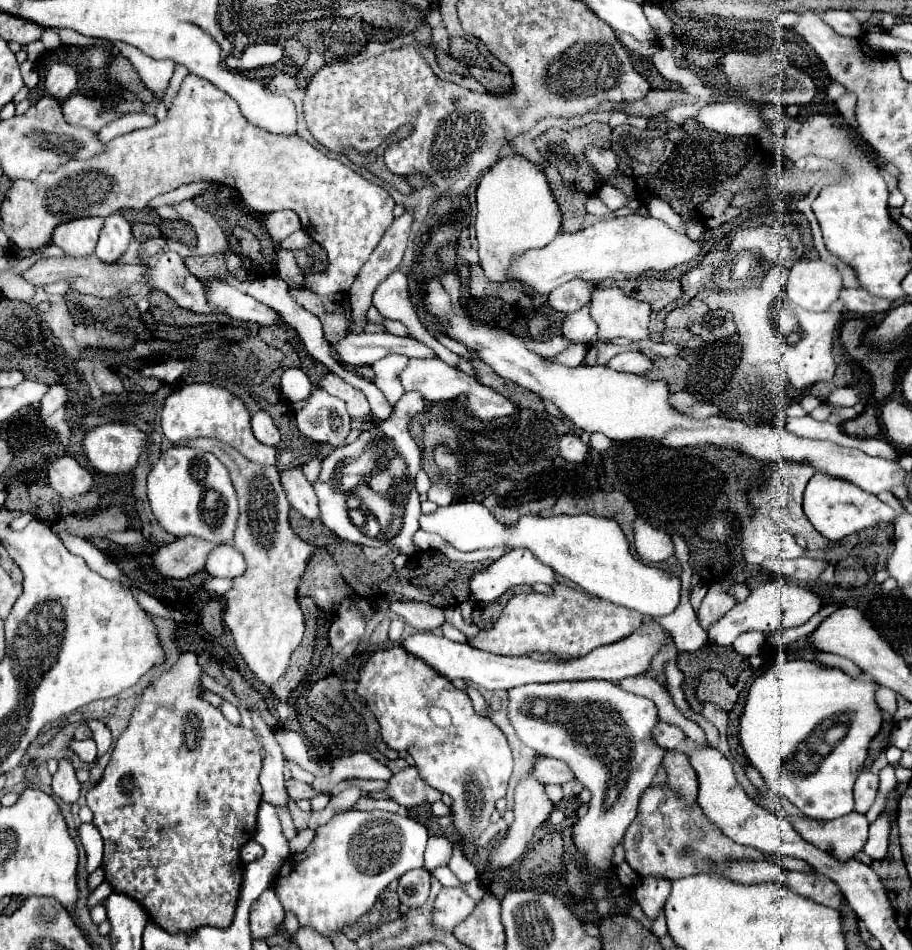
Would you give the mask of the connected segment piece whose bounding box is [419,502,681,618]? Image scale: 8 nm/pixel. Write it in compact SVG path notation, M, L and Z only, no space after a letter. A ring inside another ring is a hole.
M455 502L437 508L433 514L421 514L419 526L425 532L439 534L461 552L481 548L527 548L539 562L549 566L557 576L573 582L585 594L637 610L651 618L671 614L681 598L681 580L643 560L635 560L623 530L611 518L591 514L551 518L521 516L517 524L505 526L479 502Z

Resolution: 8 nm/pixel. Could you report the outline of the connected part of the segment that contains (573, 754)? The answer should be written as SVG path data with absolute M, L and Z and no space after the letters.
M609 680L525 684L525 686L511 688L507 692L507 698L509 698L509 720L513 728L517 730L517 736L521 738L521 742L525 742L527 746L531 746L535 752L543 756L565 762L575 774L575 780L581 782L591 792L587 816L573 826L573 842L585 854L587 858L585 864L591 872L595 874L607 872L613 866L611 854L615 844L623 840L625 830L629 828L629 824L633 822L637 814L637 806L643 792L651 786L653 776L657 768L663 764L663 758L667 754L667 750L661 748L651 734L655 724L659 722L657 706L649 698L629 694Z

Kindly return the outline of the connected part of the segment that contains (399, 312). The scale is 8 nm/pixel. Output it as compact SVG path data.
M393 272L377 286L373 294L373 306L379 310L383 318L403 322L409 328L411 336L415 336L417 340L425 342L427 346L435 344L435 338L425 332L423 324L417 318L415 306L411 304L407 292L407 276L403 272Z

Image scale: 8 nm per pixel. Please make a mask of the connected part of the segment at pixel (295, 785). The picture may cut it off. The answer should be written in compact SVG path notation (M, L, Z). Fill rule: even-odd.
M287 780L287 782L285 782L285 788L287 788L287 794L289 794L293 800L313 800L313 798L319 796L319 794L331 796L331 792L327 792L327 790L315 790L311 784L297 782L297 780Z

